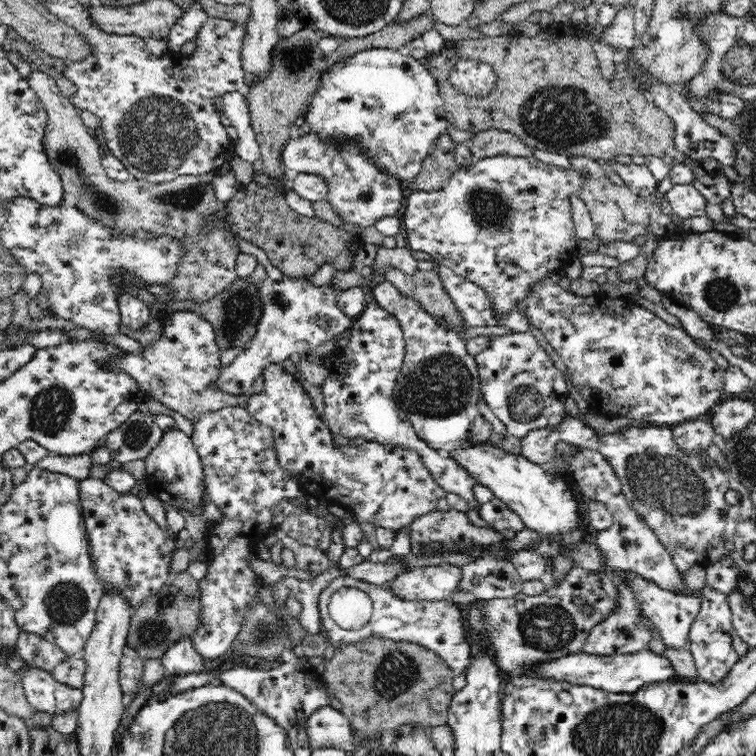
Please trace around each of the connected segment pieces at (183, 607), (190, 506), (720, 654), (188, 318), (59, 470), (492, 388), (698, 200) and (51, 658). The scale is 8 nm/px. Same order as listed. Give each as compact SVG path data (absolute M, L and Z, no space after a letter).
M171 583L163 586L160 592L150 597L142 606L133 610L130 618L130 628L127 634L127 646L136 651L141 659L156 658L171 648L175 642L184 637L193 636L195 628L202 624L203 608L200 596L193 598L177 592Z
M174 426L163 432L160 442L146 455L146 480L151 486L150 494L154 495L158 500L164 502L168 506L172 506L177 510L194 510L195 514L199 514L200 508L204 506L204 502L210 502L210 498L206 493L206 482L204 482L204 466L194 446L190 435L186 435Z
M708 585L701 589L702 604L699 614L694 619L689 630L689 646L699 678L707 683L719 683L738 662L740 656L732 647L732 634L735 630L732 624L732 610L728 603L728 596L714 590Z
M178 311L163 317L163 333L139 353L127 352L114 358L111 367L126 370L142 391L151 391L154 400L183 414L193 424L206 412L220 410L224 406L242 406L248 404L251 392L232 396L216 389L216 378L225 366L220 361L221 350L218 347L214 327L202 315L192 311Z
M90 451L86 454L76 455L76 457L49 454L35 464L35 467L56 474L66 474L78 481L82 481L91 477L90 468L92 468L93 463L92 451Z
M530 331L508 332L501 336L492 335L486 349L475 354L475 361L480 377L482 398L492 409L496 418L505 422L509 434L518 438L525 437L531 430L537 428L554 428L568 415L564 406L569 391L564 376L550 359L544 348Z
M674 184L665 194L674 214L680 218L696 218L706 215L707 200L693 184Z
M31 632L18 634L16 649L30 667L35 666L49 672L68 657L55 643Z

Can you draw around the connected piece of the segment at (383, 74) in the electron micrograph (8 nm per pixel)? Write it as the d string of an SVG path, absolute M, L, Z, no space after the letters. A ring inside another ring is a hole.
M364 50L324 72L319 88L310 98L310 104L304 108L304 128L310 127L319 138L358 139L368 160L383 172L395 175L395 178L403 182L404 188L413 189L424 158L436 144L437 138L447 134L449 123L443 104L437 80L419 60L402 54L400 50Z

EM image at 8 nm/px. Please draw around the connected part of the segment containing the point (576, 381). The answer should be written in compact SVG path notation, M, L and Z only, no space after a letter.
M562 270L554 274L548 274L546 278L542 278L540 282L536 282L536 286L532 286L532 290L525 296L521 306L530 324L540 329L540 332L544 334L546 340L548 340L564 361L567 372L571 376L573 386L575 386L582 395L582 398L586 400L589 410L600 415L626 416L626 418L632 418L632 420L642 420L642 422L649 422L652 425L660 427L671 427L674 424L698 419L699 416L706 414L712 406L724 397L725 370L718 366L718 363L710 357L710 354L702 346L695 342L692 336L688 336L684 328L674 328L673 325L666 324L664 320L660 320L658 316L654 316L654 313L648 312L646 308L636 306L636 304L628 304L628 302L620 300L620 297L614 297L612 304L604 304L602 310L592 310L592 304L588 304L590 298L576 296L570 291L566 292L565 289L562 289L562 287L558 285L558 280L566 276L565 273L565 270Z

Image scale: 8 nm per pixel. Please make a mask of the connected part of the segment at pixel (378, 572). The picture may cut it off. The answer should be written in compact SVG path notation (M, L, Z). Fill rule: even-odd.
M368 560L362 561L346 569L346 574L356 580L386 585L392 579L395 579L399 574L408 572L402 565L397 563L389 564L388 560L385 562L374 563Z

